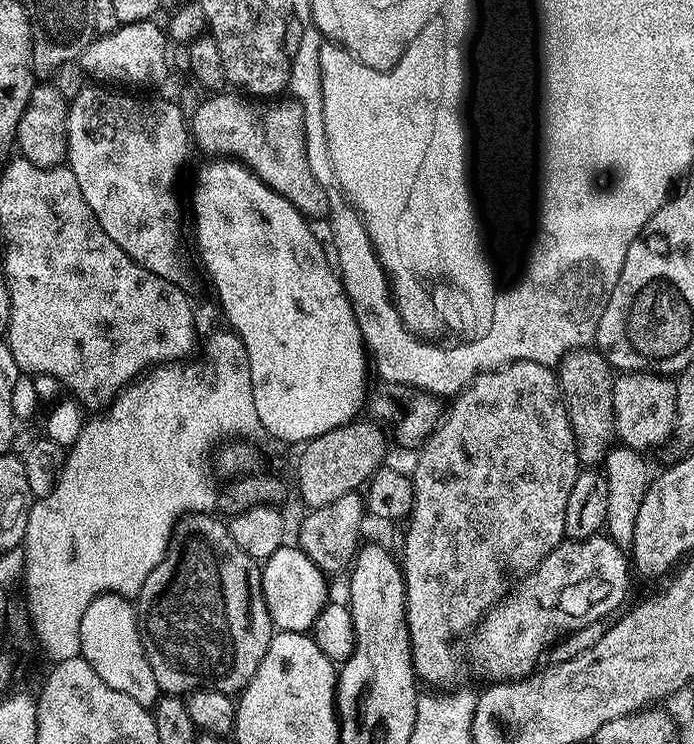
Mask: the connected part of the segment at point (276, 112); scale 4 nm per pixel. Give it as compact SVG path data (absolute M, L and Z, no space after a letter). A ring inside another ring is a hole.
M212 94L209 100L204 100L200 105L196 108L196 113L191 113L190 116L190 136L194 141L195 147L196 144L201 148L204 152L209 152L207 155L212 158L235 158L237 160L241 160L242 163L248 165L249 168L252 169L253 172L256 172L261 181L264 184L270 186L274 191L282 194L288 201L291 202L292 205L299 212L302 213L303 216L308 217L309 221L317 222L316 220L320 220L329 215L330 208L328 210L328 192L326 189L320 185L320 176L318 172L311 168L310 166L310 158L307 157L307 130L305 128L305 113L303 110L303 106L299 103L299 101L295 98L287 98L288 100L284 100L285 98L253 98L248 94L236 94L240 96L220 96L224 94Z

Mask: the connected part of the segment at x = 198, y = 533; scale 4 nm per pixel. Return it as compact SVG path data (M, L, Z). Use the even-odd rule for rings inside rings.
M185 512L177 520L168 543L168 549L164 551L162 562L158 562L158 566L154 566L154 570L150 570L150 578L146 578L146 582L142 582L140 595L134 600L136 624L140 627L140 647L144 649L146 658L150 662L150 670L154 670L154 682L158 682L161 693L169 696L183 697L194 691L195 688L209 688L235 697L243 692L244 687L250 682L250 678L254 678L254 670L258 670L258 662L262 662L274 635L274 625L266 610L266 602L260 585L261 565L250 554L246 554L246 550L237 546L234 538L230 538L227 523L223 519L215 520L214 517L215 515L206 512Z

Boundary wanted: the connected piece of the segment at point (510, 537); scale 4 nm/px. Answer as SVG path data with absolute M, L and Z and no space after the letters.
M514 360L502 368L493 368L491 372L481 372L472 379L471 384L462 392L451 397L449 406L443 413L440 425L434 429L428 439L420 445L416 456L416 469L410 472L412 482L412 514L407 517L408 541L404 544L404 560L402 556L402 571L404 573L404 602L408 609L408 633L412 639L412 665L417 677L428 684L433 684L436 690L452 690L464 676L464 664L456 657L454 649L448 645L451 636L471 633L479 624L481 618L492 609L493 604L504 599L513 591L514 585L525 576L535 572L537 566L565 539L564 523L566 522L566 501L570 499L570 489L574 486L574 478L582 470L582 465L576 453L576 436L568 421L568 412L564 408L564 397L560 394L560 382L555 371L547 364L530 362L529 360Z

